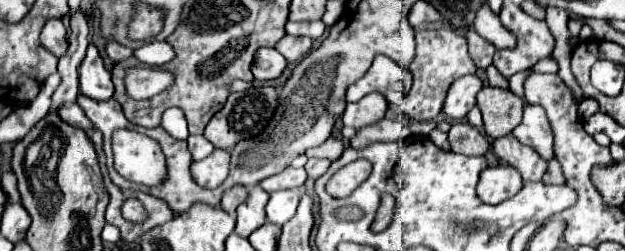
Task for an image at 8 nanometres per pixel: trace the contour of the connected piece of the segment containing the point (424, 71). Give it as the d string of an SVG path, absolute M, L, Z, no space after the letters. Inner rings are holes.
M421 30L415 34L415 40L417 54L409 66L413 74L413 86L405 100L399 104L399 110L417 122L427 122L439 116L449 86L461 76L475 74L477 68L467 54L467 40L451 30Z

